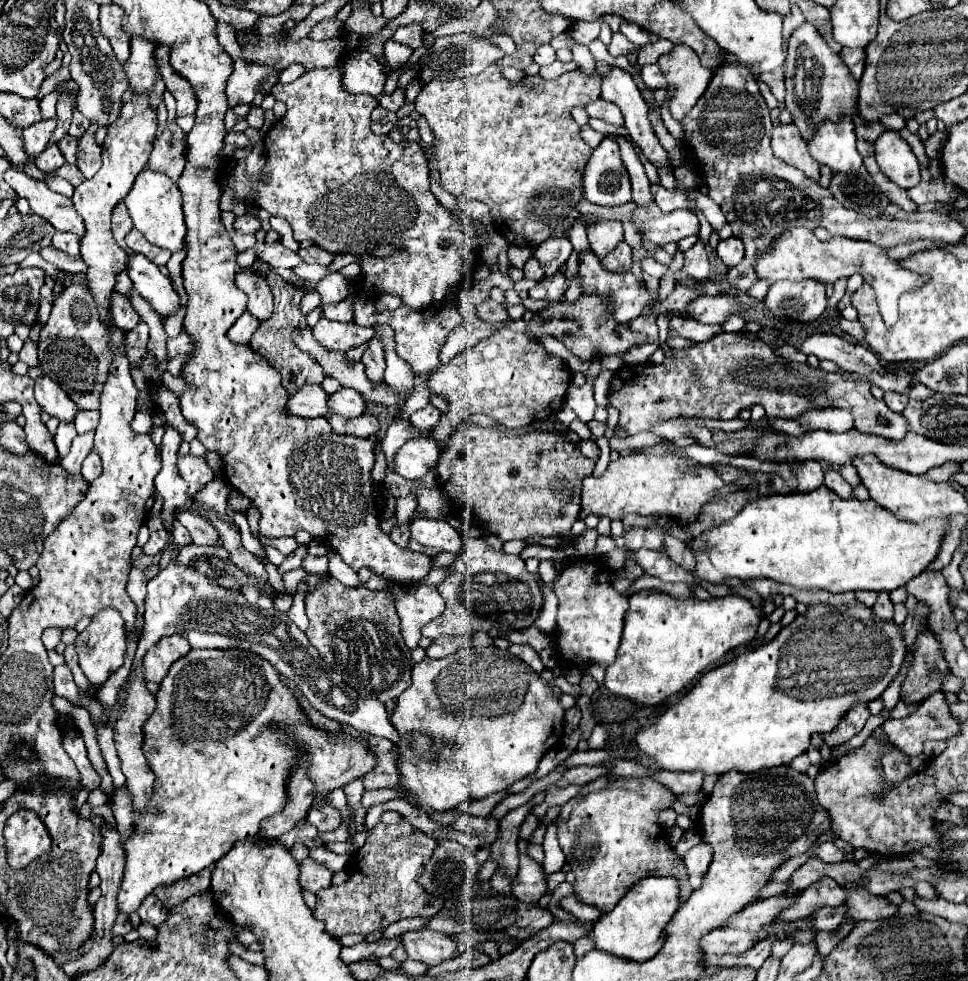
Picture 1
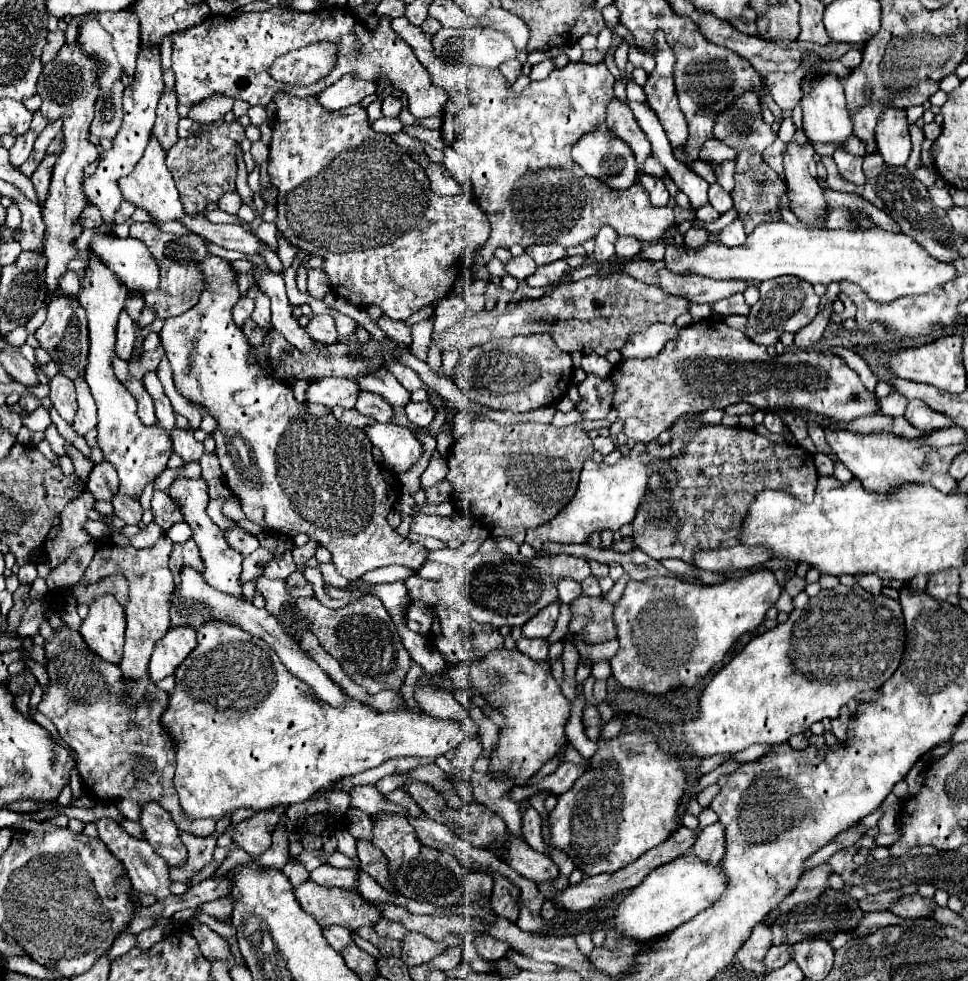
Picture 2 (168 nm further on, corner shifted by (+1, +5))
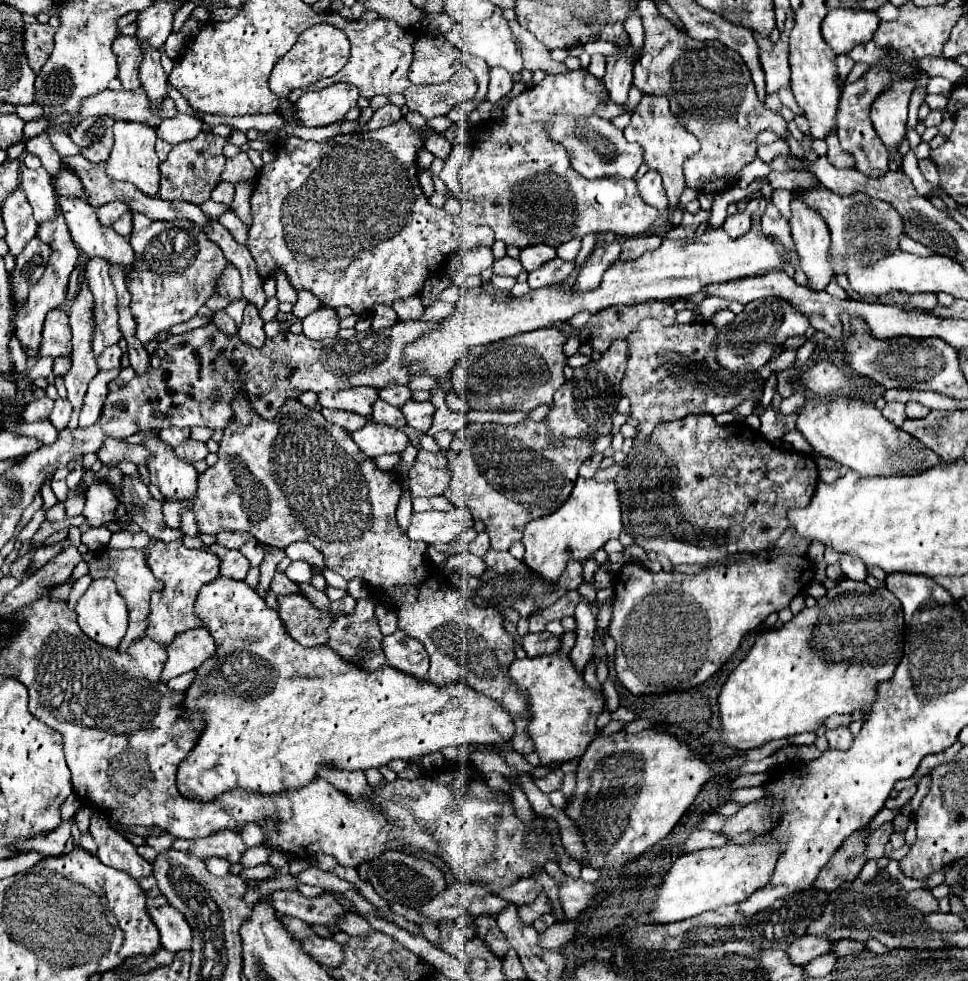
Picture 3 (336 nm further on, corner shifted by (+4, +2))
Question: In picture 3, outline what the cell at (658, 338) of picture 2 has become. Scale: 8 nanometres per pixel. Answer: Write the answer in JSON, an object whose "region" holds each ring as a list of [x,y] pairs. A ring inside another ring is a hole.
{"region":[[[617,340],[609,346],[609,350],[589,364],[575,368],[573,380],[565,382],[563,390],[553,396],[553,410],[549,412],[549,430],[555,438],[559,436],[589,436],[597,438],[599,434],[611,432],[611,418],[615,416],[619,396],[619,384],[625,374],[625,366],[629,360],[629,342]]]}

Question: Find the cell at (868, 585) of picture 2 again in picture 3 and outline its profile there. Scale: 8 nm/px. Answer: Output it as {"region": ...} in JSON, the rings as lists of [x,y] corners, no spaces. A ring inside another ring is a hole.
{"region":[[[845,554],[845,558],[841,558],[839,564],[841,564],[841,570],[843,570],[845,578],[855,580],[855,582],[865,582],[865,578],[867,578],[867,568],[865,568],[865,564],[863,564],[859,558],[849,558],[849,556]]]}

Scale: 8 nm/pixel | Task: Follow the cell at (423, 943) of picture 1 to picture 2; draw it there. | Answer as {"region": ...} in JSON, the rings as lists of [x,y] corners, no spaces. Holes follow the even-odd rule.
{"region":[[[378,919],[374,925],[372,925],[372,929],[378,933],[378,935],[382,935],[382,937],[388,937],[388,939],[404,939],[404,935],[406,935],[406,929],[400,925],[400,923],[396,923],[396,921],[388,921],[388,919]]]}

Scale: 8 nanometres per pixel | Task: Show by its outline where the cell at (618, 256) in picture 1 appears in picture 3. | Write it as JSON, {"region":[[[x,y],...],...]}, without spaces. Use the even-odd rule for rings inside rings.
{"region":[[[653,234],[653,236],[641,236],[641,238],[627,238],[621,244],[623,250],[621,250],[619,260],[627,262],[627,260],[633,260],[633,258],[639,258],[641,254],[645,254],[649,250],[655,250],[659,244],[661,244],[661,238],[657,234]]]}

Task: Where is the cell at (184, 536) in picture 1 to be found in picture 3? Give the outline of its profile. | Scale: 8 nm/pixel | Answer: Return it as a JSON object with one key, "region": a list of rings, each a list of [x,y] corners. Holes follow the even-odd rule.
{"region":[[[181,540],[175,542],[157,542],[149,554],[149,568],[153,570],[155,578],[161,580],[163,588],[157,590],[151,598],[151,614],[147,622],[145,634],[163,644],[169,646],[169,642],[189,630],[199,626],[195,614],[193,614],[193,602],[205,582],[211,582],[219,574],[219,558],[207,550],[197,550],[197,548],[185,548]]]}

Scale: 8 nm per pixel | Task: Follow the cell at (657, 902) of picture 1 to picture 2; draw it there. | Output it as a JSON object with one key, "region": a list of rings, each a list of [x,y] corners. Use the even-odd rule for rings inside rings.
{"region":[[[696,855],[678,857],[676,861],[654,869],[638,887],[630,891],[630,895],[624,897],[612,919],[614,929],[636,941],[662,937],[716,903],[722,891],[726,891],[726,883],[728,879],[724,879],[720,865],[708,867],[708,863],[700,863]]]}

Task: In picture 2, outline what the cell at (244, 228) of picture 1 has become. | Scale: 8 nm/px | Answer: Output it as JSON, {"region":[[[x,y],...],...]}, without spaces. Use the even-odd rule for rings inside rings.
{"region":[[[236,191],[232,193],[226,193],[218,199],[218,207],[224,209],[226,213],[238,213],[238,209],[242,207],[242,201],[240,201],[240,195]]]}

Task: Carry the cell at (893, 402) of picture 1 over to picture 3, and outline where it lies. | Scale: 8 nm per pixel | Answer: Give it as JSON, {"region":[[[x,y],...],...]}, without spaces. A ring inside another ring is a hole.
{"region":[[[887,402],[887,406],[883,408],[883,416],[889,422],[893,422],[895,426],[901,426],[903,420],[907,418],[905,416],[905,404],[901,404],[901,402]]]}

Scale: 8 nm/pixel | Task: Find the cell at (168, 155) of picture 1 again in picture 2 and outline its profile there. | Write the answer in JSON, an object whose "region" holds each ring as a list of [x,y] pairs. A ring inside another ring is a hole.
{"region":[[[170,69],[164,73],[164,81],[166,81],[166,87],[164,87],[164,95],[160,95],[160,103],[156,107],[156,123],[152,127],[152,133],[160,141],[162,149],[168,151],[178,141],[176,125],[178,125],[180,117],[176,111],[178,99],[176,99],[176,91],[174,91],[174,73]]]}

